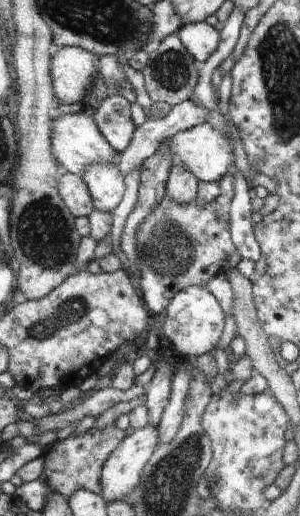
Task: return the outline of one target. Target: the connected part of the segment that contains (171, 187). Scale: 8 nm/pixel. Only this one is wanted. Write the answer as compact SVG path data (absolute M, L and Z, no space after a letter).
M175 163L169 168L164 193L179 206L185 206L195 200L197 182L194 175L183 169L181 163Z

